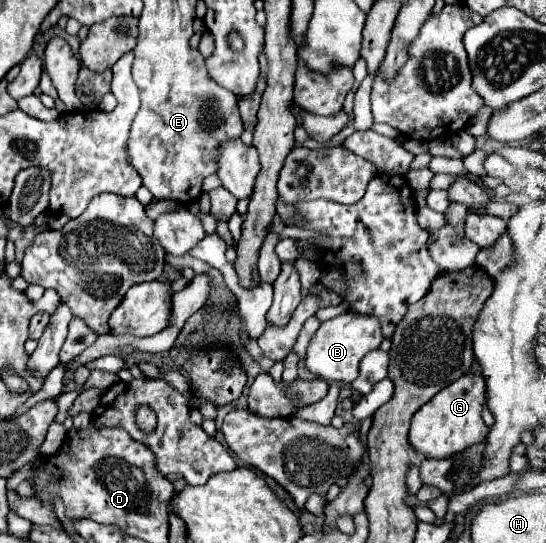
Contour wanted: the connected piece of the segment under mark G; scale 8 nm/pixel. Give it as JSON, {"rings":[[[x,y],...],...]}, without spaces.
{"rings":[[[465,374],[445,390],[437,392],[423,408],[419,408],[411,420],[409,442],[427,458],[447,458],[465,450],[467,446],[487,438],[489,428],[481,418],[485,404],[485,380],[481,374]]]}

